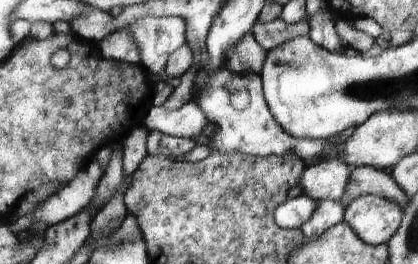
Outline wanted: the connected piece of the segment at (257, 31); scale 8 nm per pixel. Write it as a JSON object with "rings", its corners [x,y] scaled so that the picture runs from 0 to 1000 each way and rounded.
{"rings":[[[672,64],[629,91],[605,91],[600,106],[605,144],[629,189],[646,189],[648,182],[687,159],[711,136],[737,136],[739,91],[734,72],[706,91],[687,91]]]}

